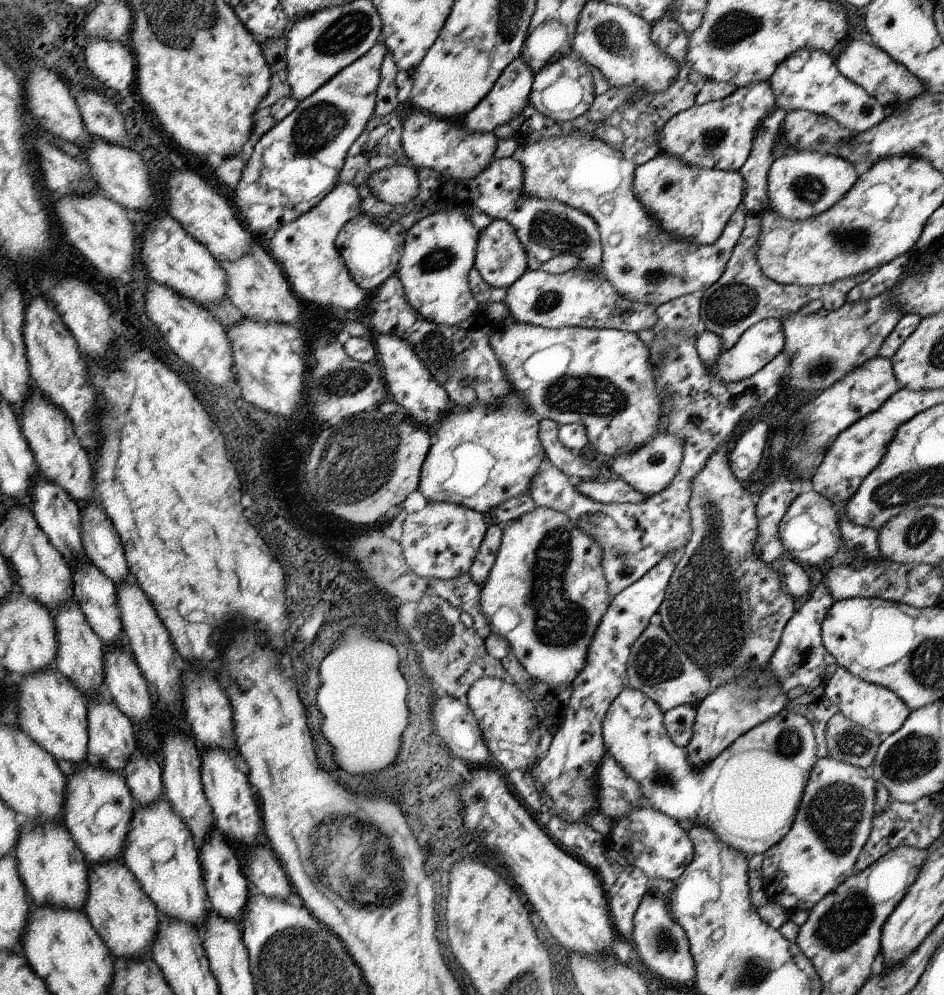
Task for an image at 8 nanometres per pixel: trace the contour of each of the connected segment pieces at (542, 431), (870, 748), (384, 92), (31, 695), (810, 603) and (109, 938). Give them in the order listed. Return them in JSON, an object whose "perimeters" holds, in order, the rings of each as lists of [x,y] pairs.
{"perimeters":[[[[541,420],[539,422],[539,440],[541,440],[541,450],[545,452],[547,464],[555,466],[557,470],[561,470],[567,476],[577,476],[581,480],[593,480],[595,474],[591,472],[589,466],[585,466],[587,460],[561,444],[557,422]]],[[[839,712],[833,714],[825,726],[829,758],[853,764],[863,770],[875,762],[875,754],[883,738],[885,736],[879,736],[865,726],[859,726]]],[[[391,54],[385,56],[383,64],[381,64],[381,74],[379,74],[379,86],[377,86],[377,102],[375,102],[375,112],[373,116],[375,118],[383,118],[383,116],[389,116],[391,112],[395,112],[397,108],[397,86],[395,86],[395,74],[397,74],[397,66],[391,58]]],[[[53,664],[45,672],[33,676],[23,676],[17,684],[19,698],[19,728],[33,738],[41,748],[45,748],[55,760],[67,760],[73,766],[87,760],[89,730],[87,730],[87,704],[85,694],[81,694],[67,676],[63,676]]],[[[817,574],[813,578],[813,588],[809,592],[807,602],[787,622],[787,626],[783,630],[783,638],[779,642],[779,648],[767,666],[771,670],[771,674],[777,678],[783,694],[789,694],[797,686],[805,688],[807,692],[813,692],[813,688],[825,686],[831,680],[831,676],[835,674],[835,670],[839,668],[835,658],[825,650],[825,646],[821,642],[821,622],[835,602],[829,596],[829,590],[823,586],[823,582],[825,582],[825,578],[821,578],[821,574]]],[[[121,860],[97,866],[89,864],[89,894],[83,910],[93,928],[101,932],[101,940],[109,944],[113,956],[141,956],[149,950],[153,934],[159,928],[159,910],[139,886],[133,872]]]]}

